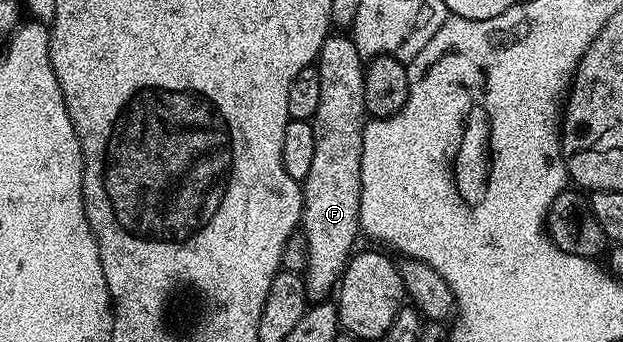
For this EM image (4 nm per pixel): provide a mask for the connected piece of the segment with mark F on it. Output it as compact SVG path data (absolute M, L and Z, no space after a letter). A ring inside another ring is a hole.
M329 34L322 42L322 50L316 55L314 67L318 70L318 78L322 78L322 87L318 110L311 118L314 158L310 174L306 174L302 182L304 205L299 227L306 238L308 251L308 261L302 273L304 289L308 292L309 301L324 302L333 295L344 265L357 247L356 236L361 235L360 167L362 134L366 123L366 60L358 54L351 35Z

